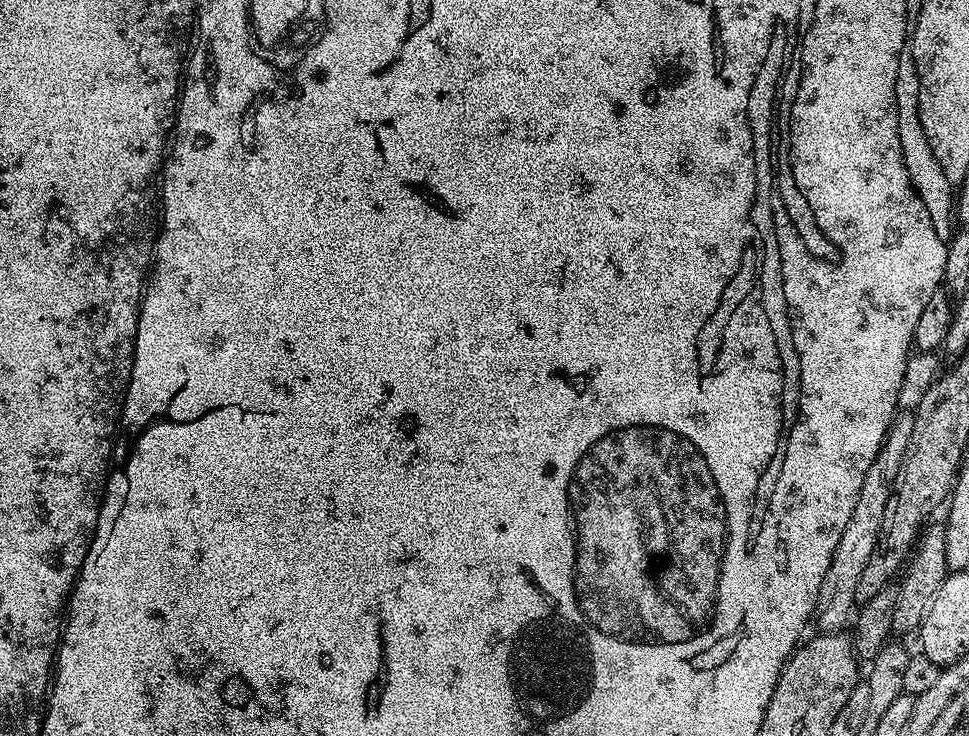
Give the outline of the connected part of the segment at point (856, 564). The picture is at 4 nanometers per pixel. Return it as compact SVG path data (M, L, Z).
M897 411L892 417L892 424L888 428L888 435L884 437L883 446L878 450L874 462L870 462L870 470L866 470L866 478L862 478L862 490L858 490L858 502L854 502L854 514L850 514L850 522L846 522L846 530L842 530L842 538L838 538L838 546L834 550L830 570L826 570L826 578L822 578L822 586L818 590L814 624L820 627L817 629L821 633L847 629L853 619L854 609L857 607L858 581L862 578L862 569L865 568L866 562L870 562L870 554L874 554L874 546L882 530L886 502L890 502L890 494L894 490L894 478L898 478L898 469L902 466L902 458L906 455L910 434L914 431L912 418L911 411Z

